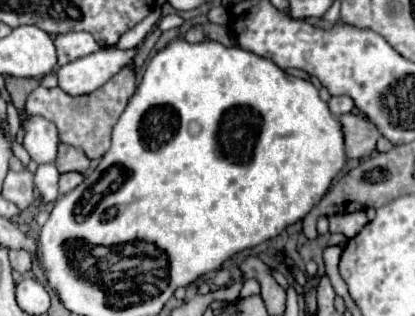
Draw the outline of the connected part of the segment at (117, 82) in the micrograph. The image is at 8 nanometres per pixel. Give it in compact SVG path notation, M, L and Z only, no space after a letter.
M128 65L128 67L124 67L124 71L116 73L108 83L104 83L100 89L96 89L88 95L80 95L80 97L72 97L72 95L64 93L62 89L38 87L36 95L28 97L26 113L52 121L58 127L60 143L74 145L74 147L82 149L90 159L96 159L108 151L110 133L112 133L114 125L118 123L120 115L124 113L124 107L128 105L134 91L136 91L136 75L132 73L132 65Z

